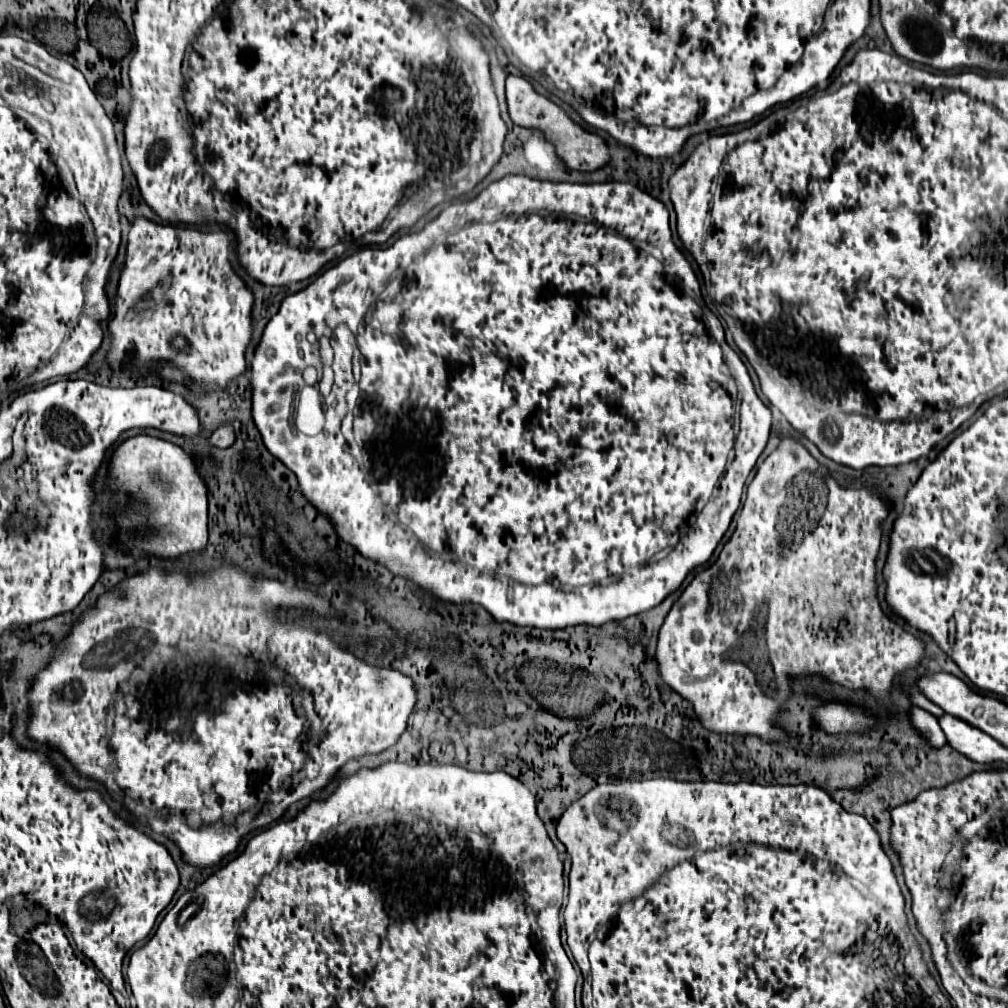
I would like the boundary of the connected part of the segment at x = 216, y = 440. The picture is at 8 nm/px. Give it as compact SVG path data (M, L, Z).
M229 423L219 425L219 427L213 431L213 435L209 437L209 443L211 443L213 447L219 447L219 449L231 447L231 445L235 443L235 431L233 431L233 427L231 427Z

